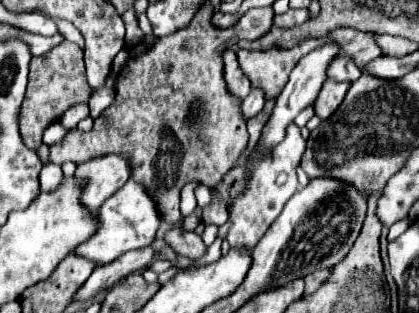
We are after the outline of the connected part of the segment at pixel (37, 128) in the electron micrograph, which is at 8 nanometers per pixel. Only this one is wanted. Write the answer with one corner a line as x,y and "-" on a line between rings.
61,41
55,49
41,57
33,57
29,63
29,85
25,93
25,101
19,111
19,129
23,135
23,141
29,149
41,147
41,137
45,127
59,121
61,115
77,105
87,103
93,95
93,89
89,87
85,79
85,63
83,63
83,49
77,43

